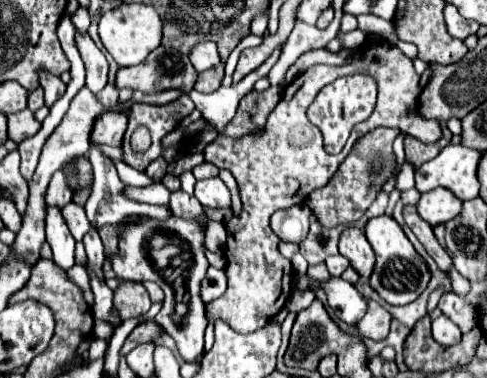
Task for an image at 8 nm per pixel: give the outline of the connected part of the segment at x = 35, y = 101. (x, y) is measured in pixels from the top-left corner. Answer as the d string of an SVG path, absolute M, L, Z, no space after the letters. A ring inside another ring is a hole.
M36 87L30 93L30 97L28 97L28 109L30 111L38 111L42 105L44 105L44 89L42 87Z

